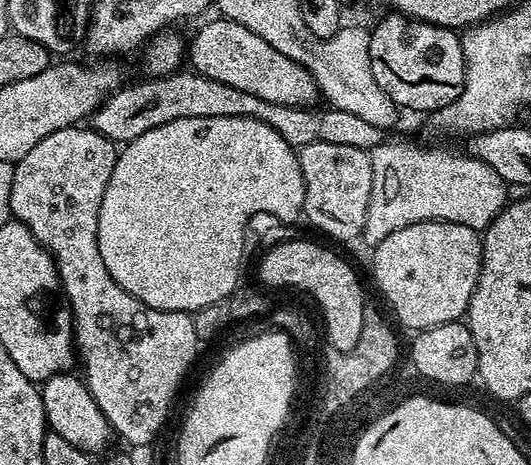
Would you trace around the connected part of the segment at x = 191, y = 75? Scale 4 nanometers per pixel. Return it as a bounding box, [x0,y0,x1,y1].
[90,70,386,150]

